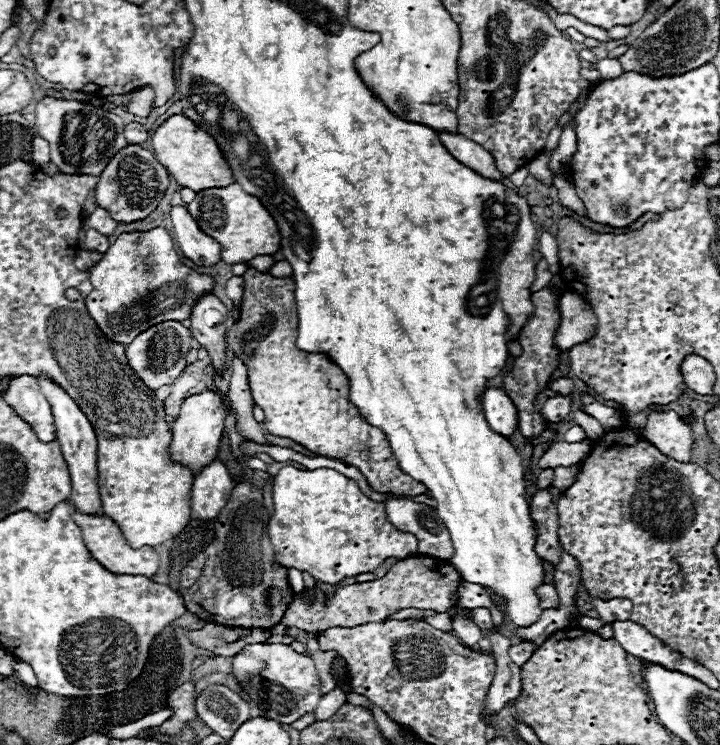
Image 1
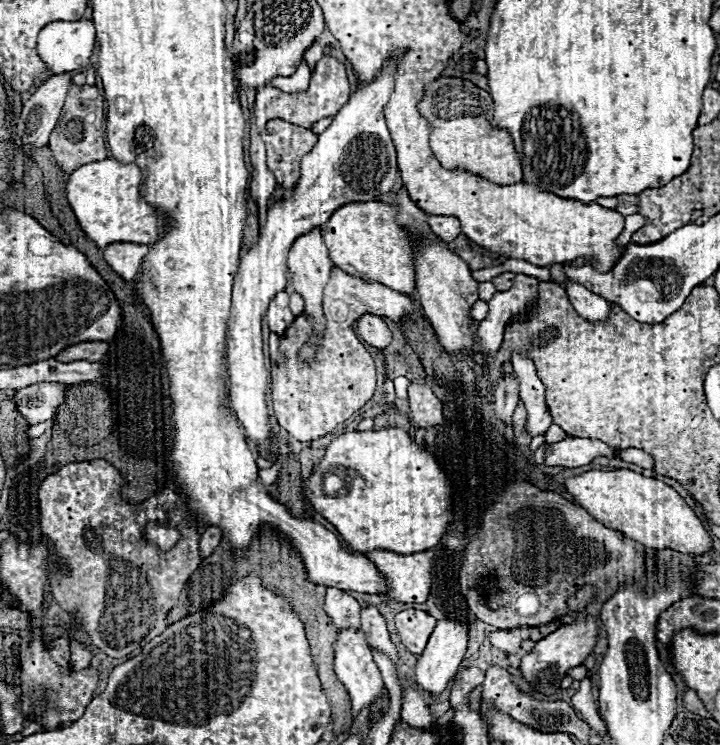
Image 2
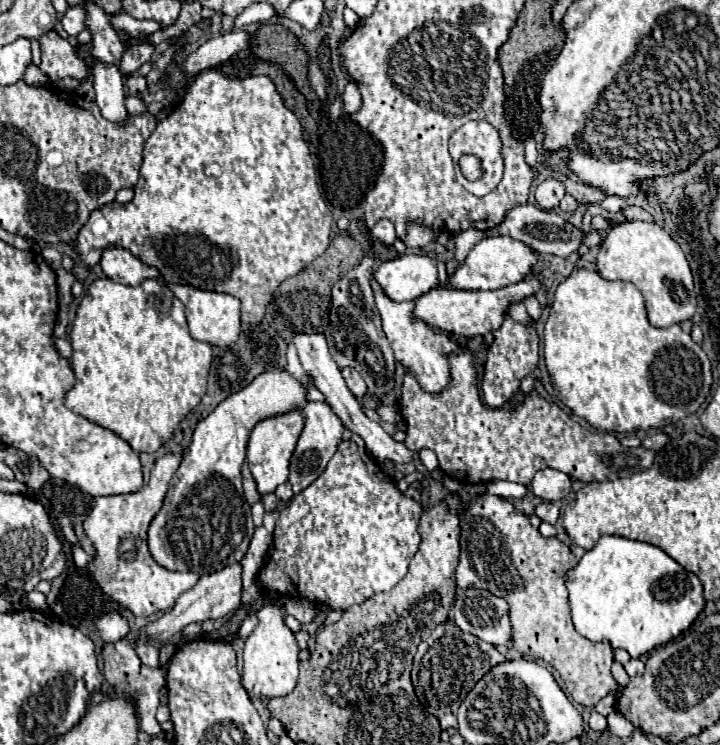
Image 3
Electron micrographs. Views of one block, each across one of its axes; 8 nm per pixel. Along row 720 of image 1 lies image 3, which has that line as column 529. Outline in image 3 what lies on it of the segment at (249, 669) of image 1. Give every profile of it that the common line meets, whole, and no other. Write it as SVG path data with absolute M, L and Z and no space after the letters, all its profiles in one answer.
M534 276L522 280L520 284L512 284L508 288L502 290L492 290L492 292L484 292L484 290L460 290L460 288L446 288L446 286L436 286L432 290L428 290L426 294L422 294L416 302L414 302L414 320L422 320L428 326L440 328L440 330L448 330L452 334L458 336L482 336L486 332L498 330L506 312L508 312L508 304L512 302L522 302L524 296L528 294L536 294L536 290L540 288L538 280Z

